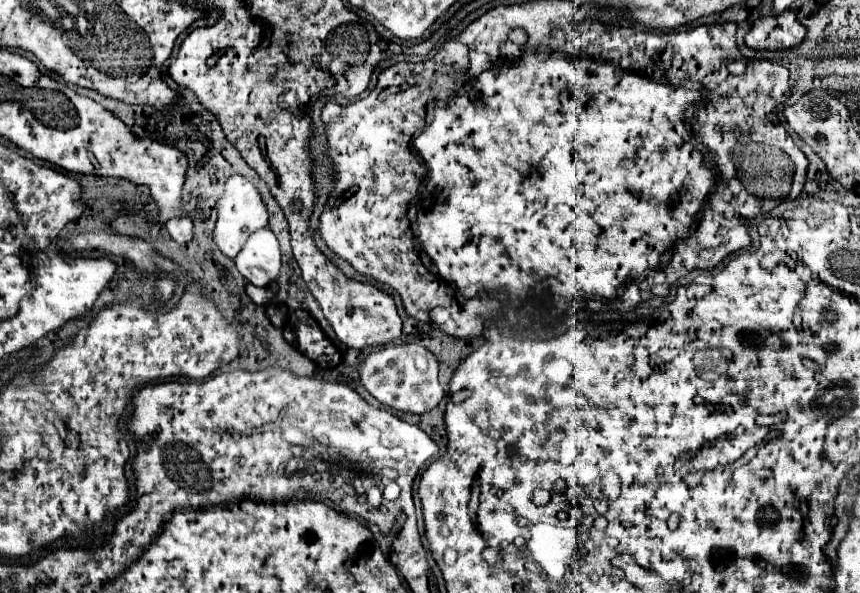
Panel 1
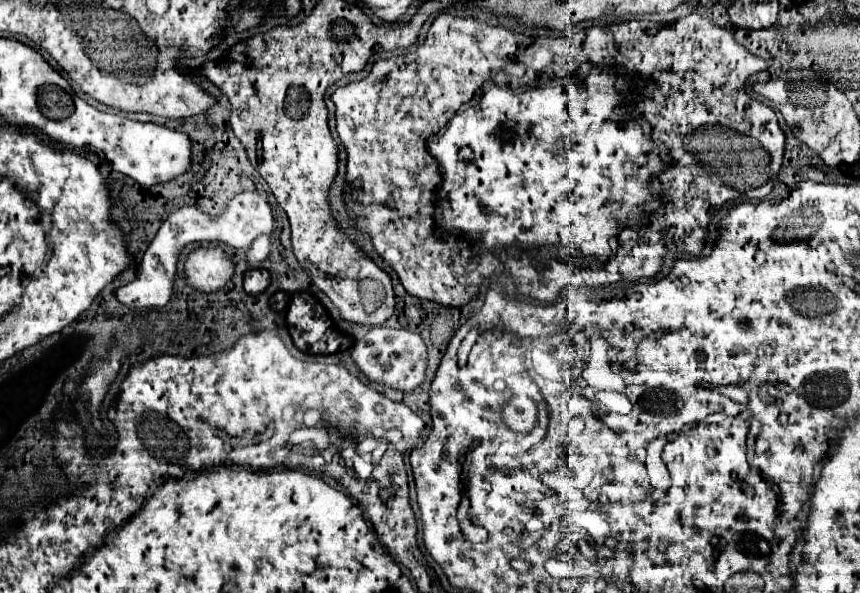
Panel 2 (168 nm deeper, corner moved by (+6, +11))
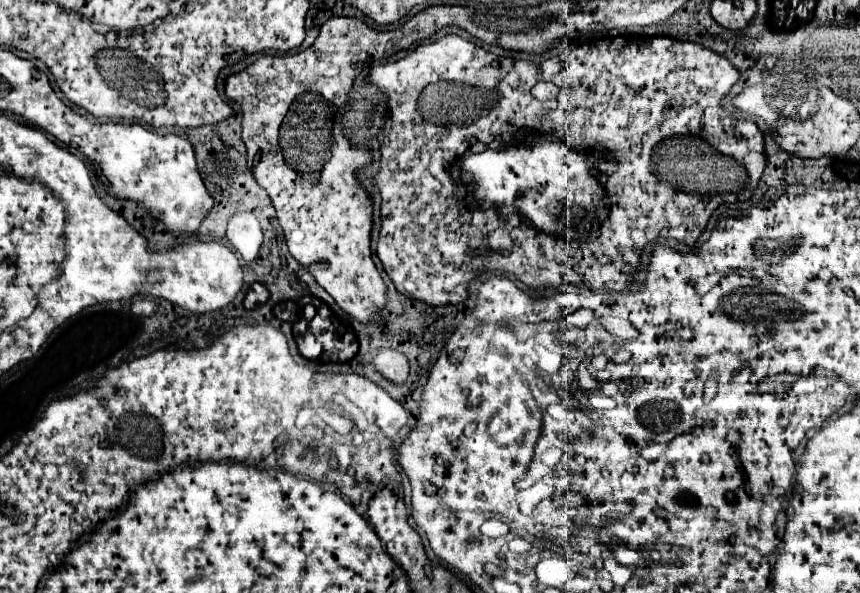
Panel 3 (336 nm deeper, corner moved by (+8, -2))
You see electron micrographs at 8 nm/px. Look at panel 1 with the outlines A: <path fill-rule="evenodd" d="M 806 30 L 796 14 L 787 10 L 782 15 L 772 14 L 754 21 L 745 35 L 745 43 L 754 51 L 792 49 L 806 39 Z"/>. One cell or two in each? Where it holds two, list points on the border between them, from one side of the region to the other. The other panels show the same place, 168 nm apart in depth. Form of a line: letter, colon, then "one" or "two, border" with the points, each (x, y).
A: one

